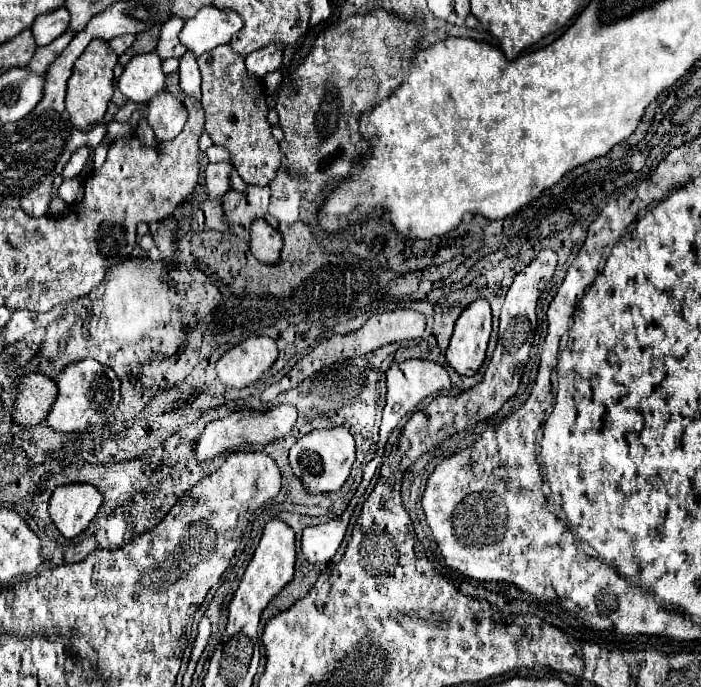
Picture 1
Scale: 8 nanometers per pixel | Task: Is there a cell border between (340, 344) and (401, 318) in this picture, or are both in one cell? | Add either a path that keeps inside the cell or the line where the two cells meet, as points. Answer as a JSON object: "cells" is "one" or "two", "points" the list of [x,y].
{"cells":"one","points":[[373,336]]}

